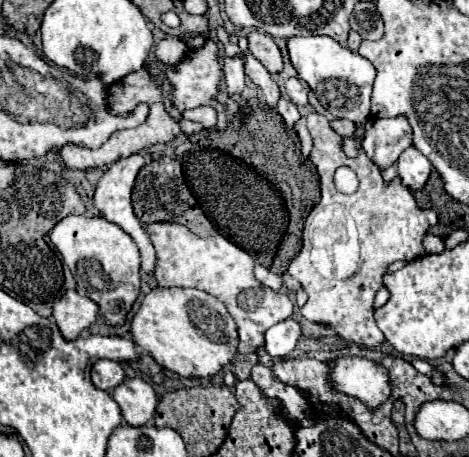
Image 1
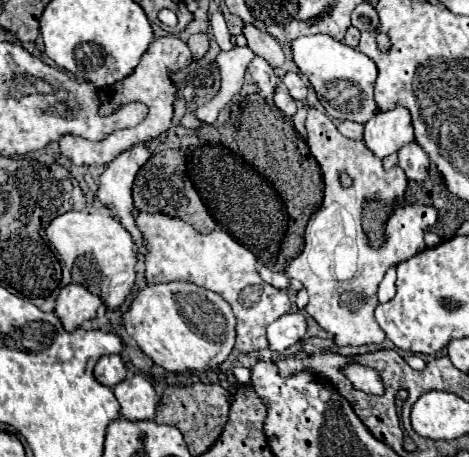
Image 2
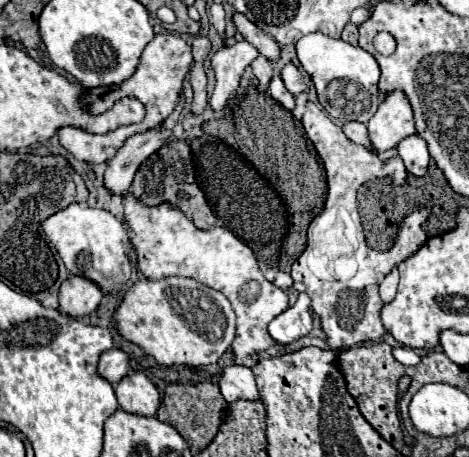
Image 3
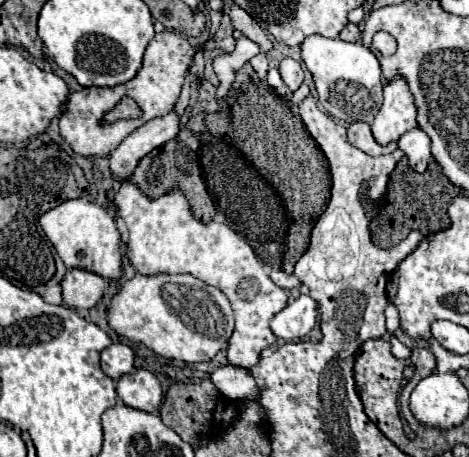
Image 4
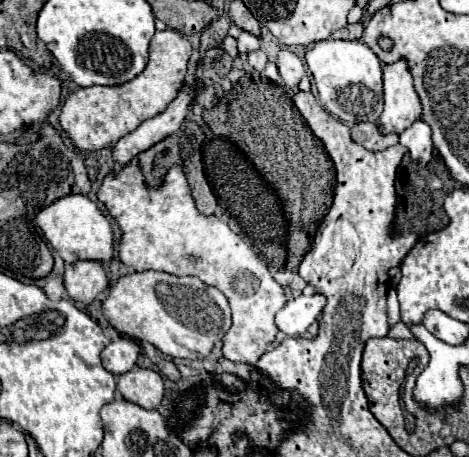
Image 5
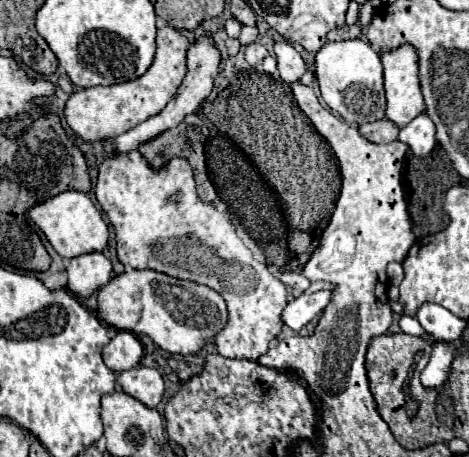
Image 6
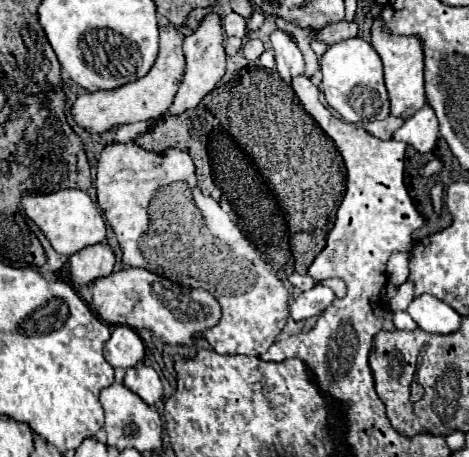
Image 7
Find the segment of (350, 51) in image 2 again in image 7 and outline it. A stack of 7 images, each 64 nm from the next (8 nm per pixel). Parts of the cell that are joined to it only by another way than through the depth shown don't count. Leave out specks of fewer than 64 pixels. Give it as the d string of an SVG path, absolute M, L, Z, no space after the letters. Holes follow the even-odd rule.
M356 36L328 46L328 50L320 58L320 70L322 70L320 90L326 102L346 122L366 124L366 120L384 120L390 114L388 94L382 76L382 60L372 48L372 44L368 44L366 40Z

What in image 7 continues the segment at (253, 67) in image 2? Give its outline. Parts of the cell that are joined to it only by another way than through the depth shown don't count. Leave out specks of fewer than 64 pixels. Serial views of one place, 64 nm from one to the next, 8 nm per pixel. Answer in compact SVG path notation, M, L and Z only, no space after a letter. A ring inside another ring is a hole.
M248 38L248 40L244 42L244 46L242 46L242 52L246 60L250 60L250 62L258 60L264 50L266 50L266 48L264 48L264 44L262 44L258 38Z

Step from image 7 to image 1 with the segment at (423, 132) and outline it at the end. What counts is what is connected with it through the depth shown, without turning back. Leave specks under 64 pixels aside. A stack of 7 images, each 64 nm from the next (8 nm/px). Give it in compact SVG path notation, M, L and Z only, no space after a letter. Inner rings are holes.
M414 146L406 148L398 160L398 176L402 180L402 184L410 190L420 190L424 188L428 176L430 176L432 164L428 162L428 158L418 152Z

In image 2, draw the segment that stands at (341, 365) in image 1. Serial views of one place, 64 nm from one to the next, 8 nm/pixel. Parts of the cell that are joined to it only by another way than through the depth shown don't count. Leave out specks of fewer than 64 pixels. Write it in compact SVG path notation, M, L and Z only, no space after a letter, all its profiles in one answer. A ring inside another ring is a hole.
M350 362L342 368L342 374L352 382L352 388L356 388L356 390L362 390L362 392L372 394L372 396L384 394L384 384L382 384L380 374L364 364Z

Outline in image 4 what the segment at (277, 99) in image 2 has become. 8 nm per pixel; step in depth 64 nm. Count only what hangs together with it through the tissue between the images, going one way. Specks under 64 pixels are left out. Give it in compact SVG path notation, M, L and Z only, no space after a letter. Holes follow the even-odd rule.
M272 68L270 72L268 72L268 86L278 94L278 96L282 96L286 102L290 102L290 98L292 98L292 92L286 88L286 84L282 82L282 78L280 78L280 72L278 72L277 68Z

